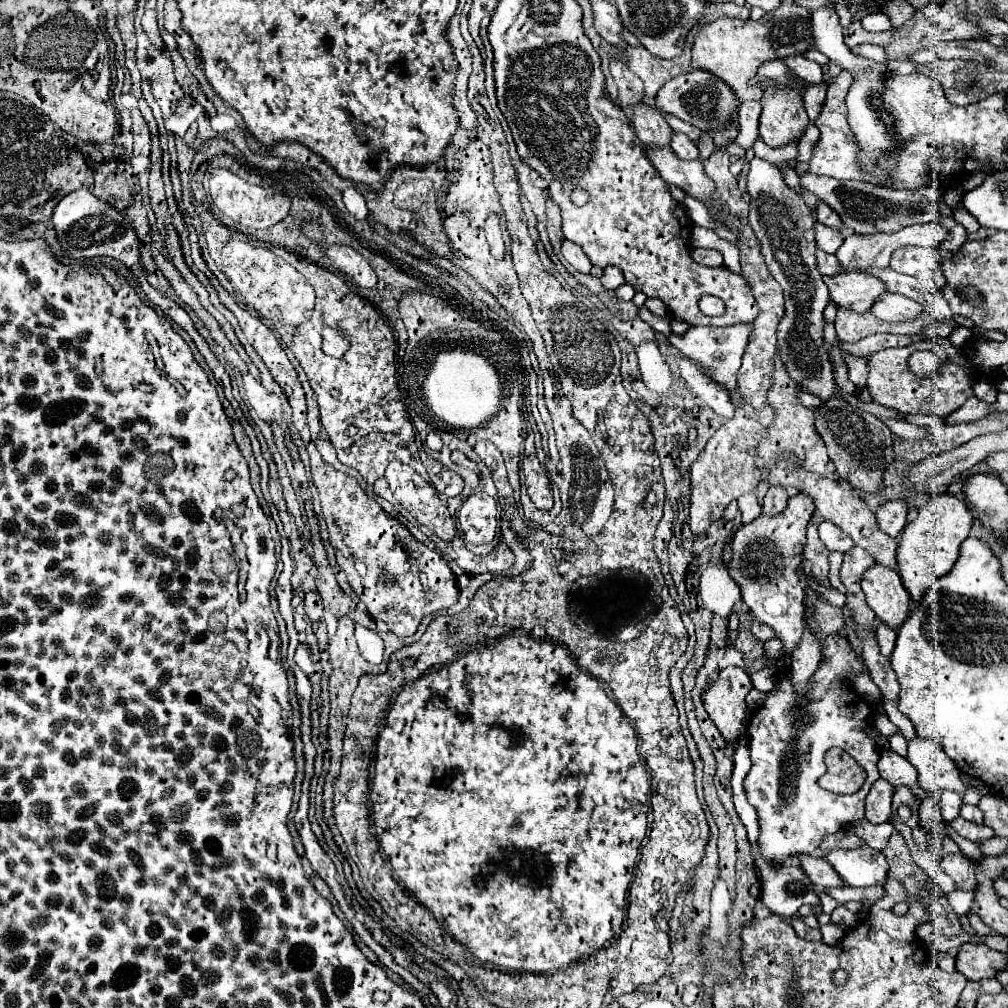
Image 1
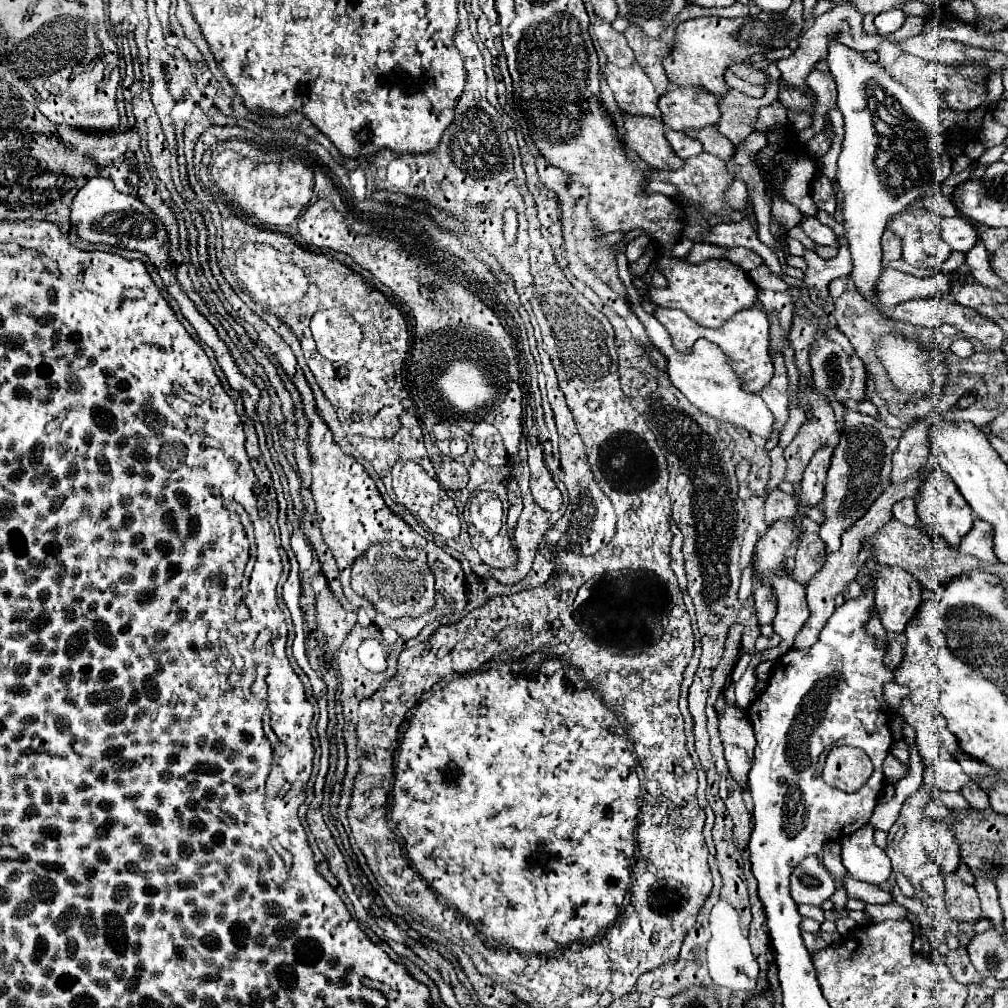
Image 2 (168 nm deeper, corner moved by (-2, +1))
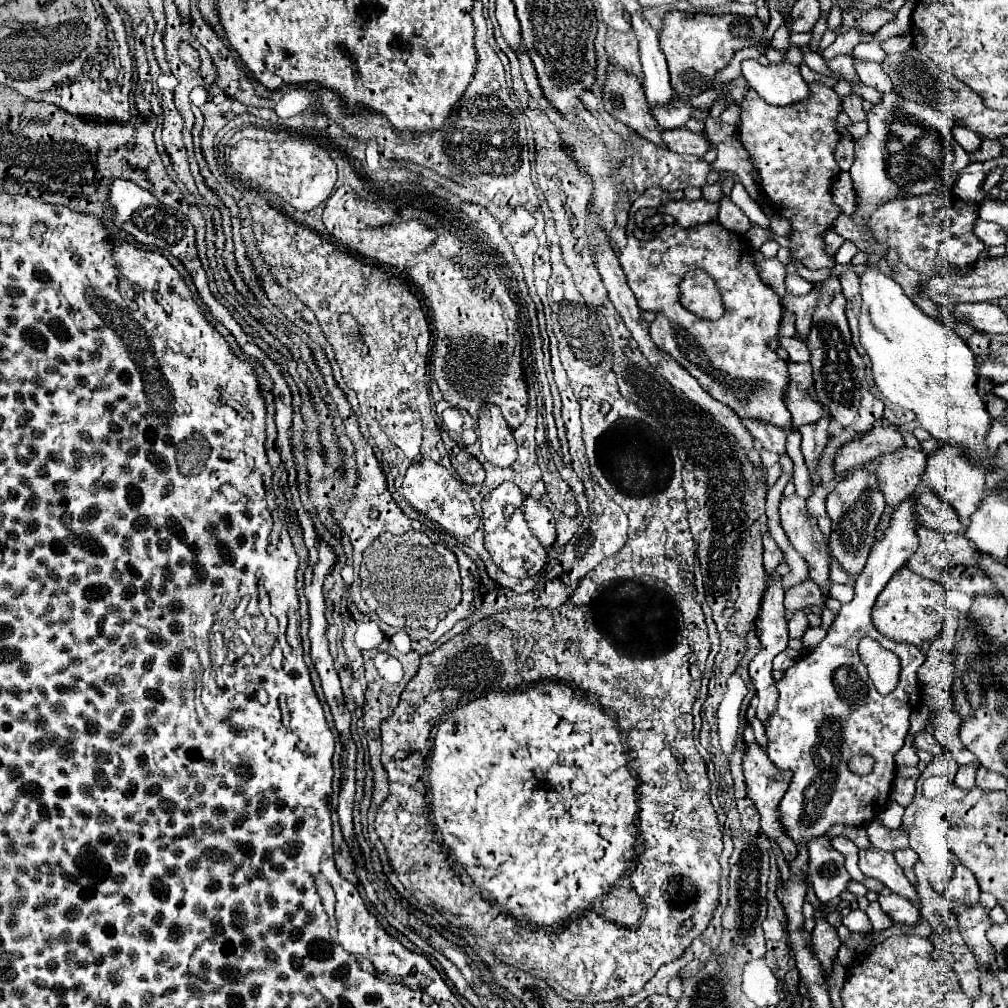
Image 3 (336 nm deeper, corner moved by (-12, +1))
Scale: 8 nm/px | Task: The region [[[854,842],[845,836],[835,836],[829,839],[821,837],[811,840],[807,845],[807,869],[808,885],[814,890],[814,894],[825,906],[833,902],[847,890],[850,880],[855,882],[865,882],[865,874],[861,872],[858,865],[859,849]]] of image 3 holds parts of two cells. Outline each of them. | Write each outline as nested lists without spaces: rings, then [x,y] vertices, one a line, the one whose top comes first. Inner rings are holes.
[[[841,835],[831,838],[830,844],[834,850],[842,854],[845,870],[847,870],[851,880],[860,883],[865,882],[865,874],[861,872],[858,865],[859,849],[855,846],[856,844],[851,842],[849,838]]]
[[[828,837],[808,842],[807,869],[808,885],[825,906],[843,894],[851,880],[842,854],[834,850]]]

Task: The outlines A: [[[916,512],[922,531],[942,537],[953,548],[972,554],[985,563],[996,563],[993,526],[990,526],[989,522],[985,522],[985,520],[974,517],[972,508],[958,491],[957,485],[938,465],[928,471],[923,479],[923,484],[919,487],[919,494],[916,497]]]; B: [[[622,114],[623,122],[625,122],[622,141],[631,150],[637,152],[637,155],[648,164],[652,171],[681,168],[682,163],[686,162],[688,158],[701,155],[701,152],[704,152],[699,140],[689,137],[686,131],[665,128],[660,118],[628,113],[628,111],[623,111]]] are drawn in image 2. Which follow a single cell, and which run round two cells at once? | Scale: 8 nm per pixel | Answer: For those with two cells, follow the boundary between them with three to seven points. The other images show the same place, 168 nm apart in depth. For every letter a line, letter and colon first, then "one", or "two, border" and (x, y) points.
A: two, border (975, 518), (958, 543), (958, 547)
B: two, border (665, 128), (663, 131), (664, 138), (684, 161)

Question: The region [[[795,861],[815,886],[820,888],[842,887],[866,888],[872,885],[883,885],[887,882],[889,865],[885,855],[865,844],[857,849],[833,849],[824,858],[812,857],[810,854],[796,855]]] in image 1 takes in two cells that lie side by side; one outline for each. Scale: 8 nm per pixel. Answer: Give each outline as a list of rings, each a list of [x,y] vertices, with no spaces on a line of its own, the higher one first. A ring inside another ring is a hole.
[[[867,844],[857,849],[833,849],[824,859],[849,887],[866,888],[887,882],[889,865],[884,853]]]
[[[810,854],[796,855],[795,861],[815,886],[820,888],[832,888],[844,886],[837,872],[827,864],[824,858],[812,857]]]

